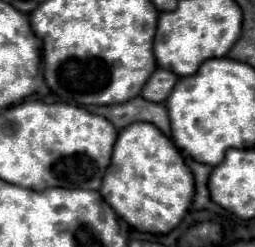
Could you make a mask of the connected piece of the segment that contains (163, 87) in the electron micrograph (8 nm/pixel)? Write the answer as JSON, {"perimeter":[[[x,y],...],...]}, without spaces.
{"perimeter":[[[157,69],[151,77],[149,77],[149,81],[145,83],[145,87],[143,87],[143,99],[147,99],[147,101],[153,101],[153,103],[163,103],[167,97],[169,97],[169,93],[171,93],[171,89],[175,87],[175,83],[177,83],[177,75],[175,73],[171,73],[171,71],[167,71],[167,69]]]}

